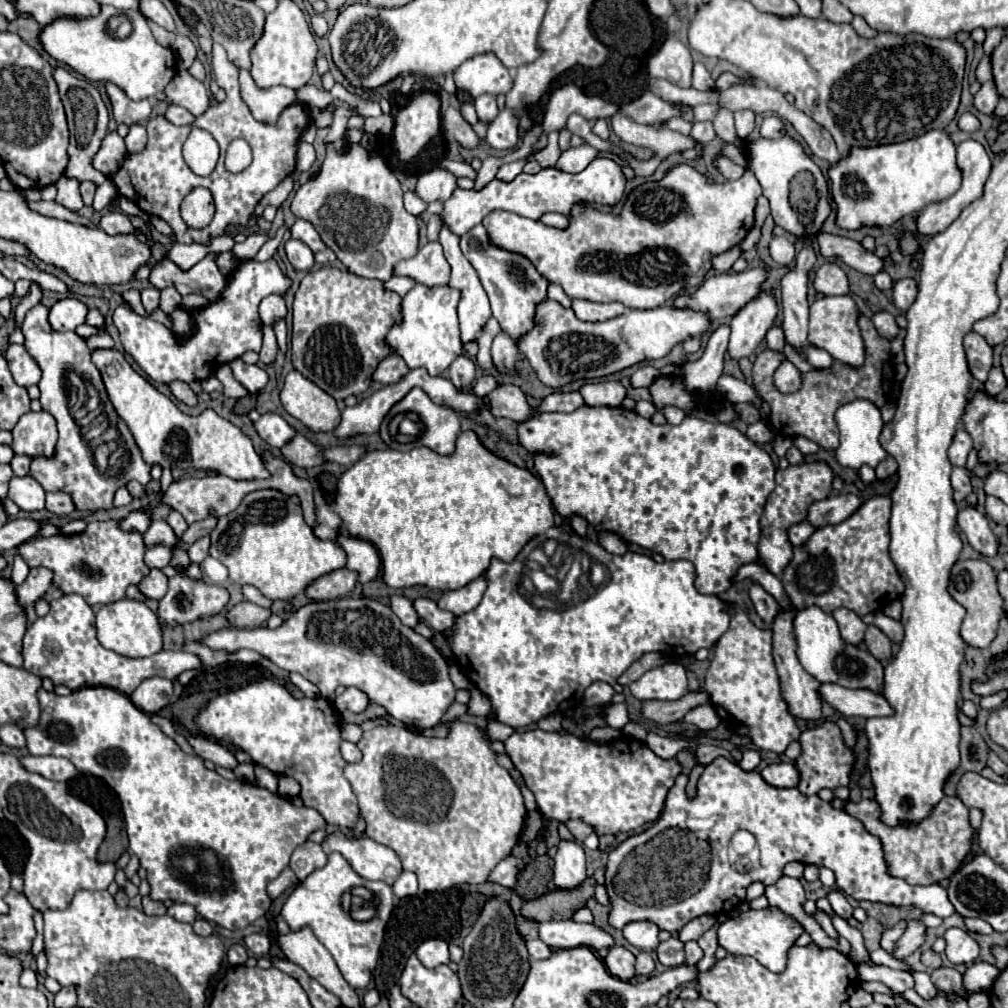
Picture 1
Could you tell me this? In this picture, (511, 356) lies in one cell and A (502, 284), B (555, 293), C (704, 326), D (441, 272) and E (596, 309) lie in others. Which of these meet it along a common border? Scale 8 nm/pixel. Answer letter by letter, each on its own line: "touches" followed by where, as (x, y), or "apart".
A: touches (509, 336)
B: apart
C: touches (518, 350)
D: apart
E: apart

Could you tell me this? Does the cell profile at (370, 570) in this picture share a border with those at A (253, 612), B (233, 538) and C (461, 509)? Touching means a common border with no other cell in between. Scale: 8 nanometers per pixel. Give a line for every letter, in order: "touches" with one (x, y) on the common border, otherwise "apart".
A: apart
B: touches (344, 551)
C: touches (369, 542)

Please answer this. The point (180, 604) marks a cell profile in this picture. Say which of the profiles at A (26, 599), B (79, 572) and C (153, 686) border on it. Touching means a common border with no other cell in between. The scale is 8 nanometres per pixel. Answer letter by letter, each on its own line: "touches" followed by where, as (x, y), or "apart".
A: apart
B: apart
C: apart

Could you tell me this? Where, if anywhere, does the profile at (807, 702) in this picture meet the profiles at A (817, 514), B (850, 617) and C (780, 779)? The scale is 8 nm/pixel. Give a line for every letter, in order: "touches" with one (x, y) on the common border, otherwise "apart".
A: apart
B: apart
C: apart

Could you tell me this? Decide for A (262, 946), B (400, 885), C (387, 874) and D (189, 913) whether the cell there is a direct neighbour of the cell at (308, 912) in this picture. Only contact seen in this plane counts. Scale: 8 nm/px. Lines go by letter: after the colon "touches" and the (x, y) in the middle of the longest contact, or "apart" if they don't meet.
A: apart
B: touches (392, 891)
C: touches (356, 871)
D: apart

